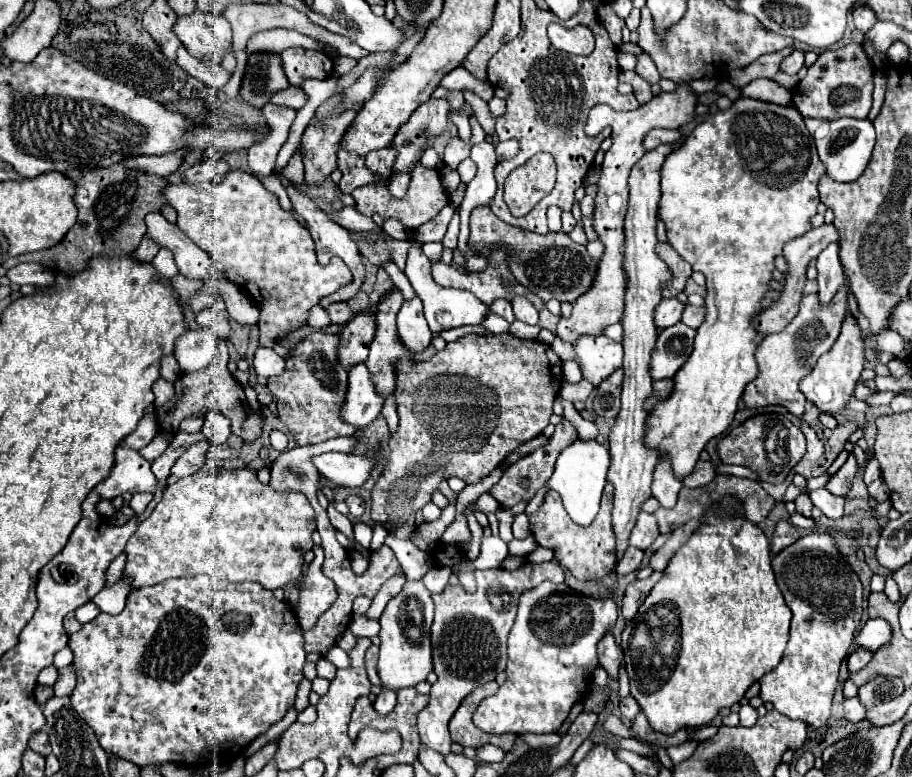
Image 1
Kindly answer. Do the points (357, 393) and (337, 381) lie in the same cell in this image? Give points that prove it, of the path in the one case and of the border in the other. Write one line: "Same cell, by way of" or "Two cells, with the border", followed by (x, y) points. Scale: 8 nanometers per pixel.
Two cells, with the border (349, 368), (348, 392), (344, 407), (341, 410), (341, 416), (349, 424), (362, 428)

